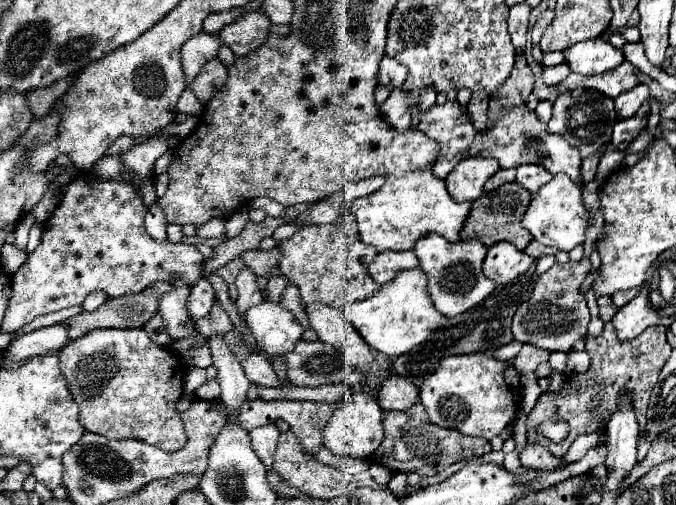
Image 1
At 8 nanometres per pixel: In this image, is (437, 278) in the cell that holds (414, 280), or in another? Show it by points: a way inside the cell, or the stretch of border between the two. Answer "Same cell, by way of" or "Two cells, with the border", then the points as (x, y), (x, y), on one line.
Two cells, with the border (419, 267), (427, 276), (427, 293), (432, 304), (434, 304), (440, 314), (447, 317)

